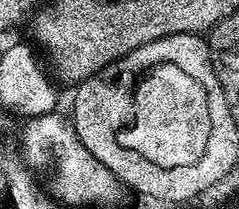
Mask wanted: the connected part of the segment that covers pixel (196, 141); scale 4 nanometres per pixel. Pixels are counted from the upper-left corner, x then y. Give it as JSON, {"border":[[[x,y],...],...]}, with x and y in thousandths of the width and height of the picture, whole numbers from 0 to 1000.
{"border":[[[678,177],[628,215],[669,287],[703,278],[703,316],[665,321],[590,368],[565,407],[565,431],[544,478],[544,541],[552,536],[552,593],[523,608],[510,632],[510,684],[485,694],[485,737],[569,737],[569,756],[603,756],[603,813],[803,813],[803,794],[837,794],[837,756],[854,756],[854,737],[870,737],[870,679],[887,679],[887,450],[870,450],[870,411],[854,411],[854,373],[820,373],[820,354],[787,354],[787,335],[770,335],[770,316],[753,316],[753,297],[720,297],[720,220],[703,220],[703,187]]]}

